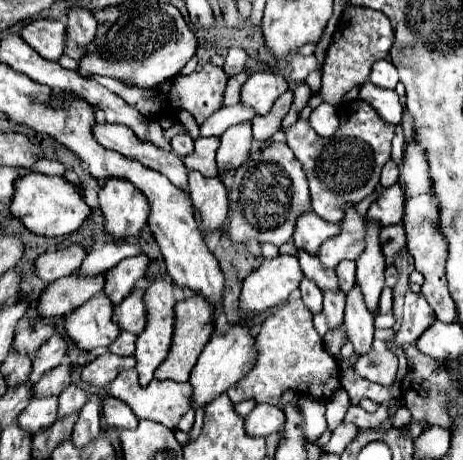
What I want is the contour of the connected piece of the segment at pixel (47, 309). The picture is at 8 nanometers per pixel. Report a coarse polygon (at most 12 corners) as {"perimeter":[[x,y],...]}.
{"perimeter":[[104,273],[48,283],[42,317],[68,315],[104,289]]}

